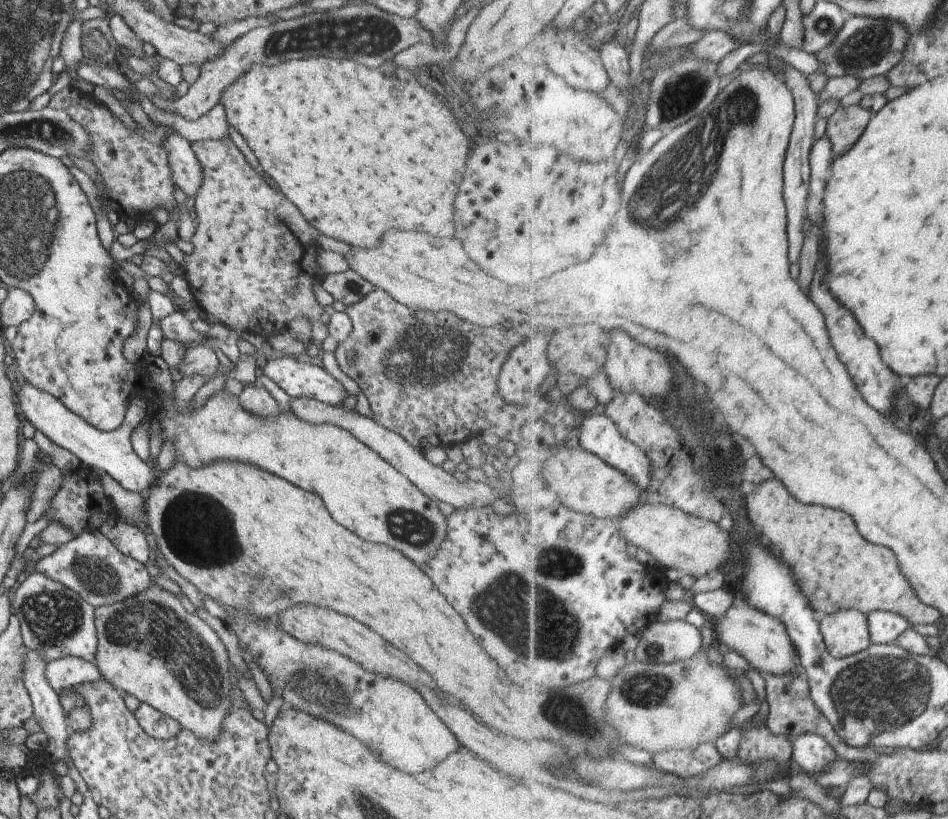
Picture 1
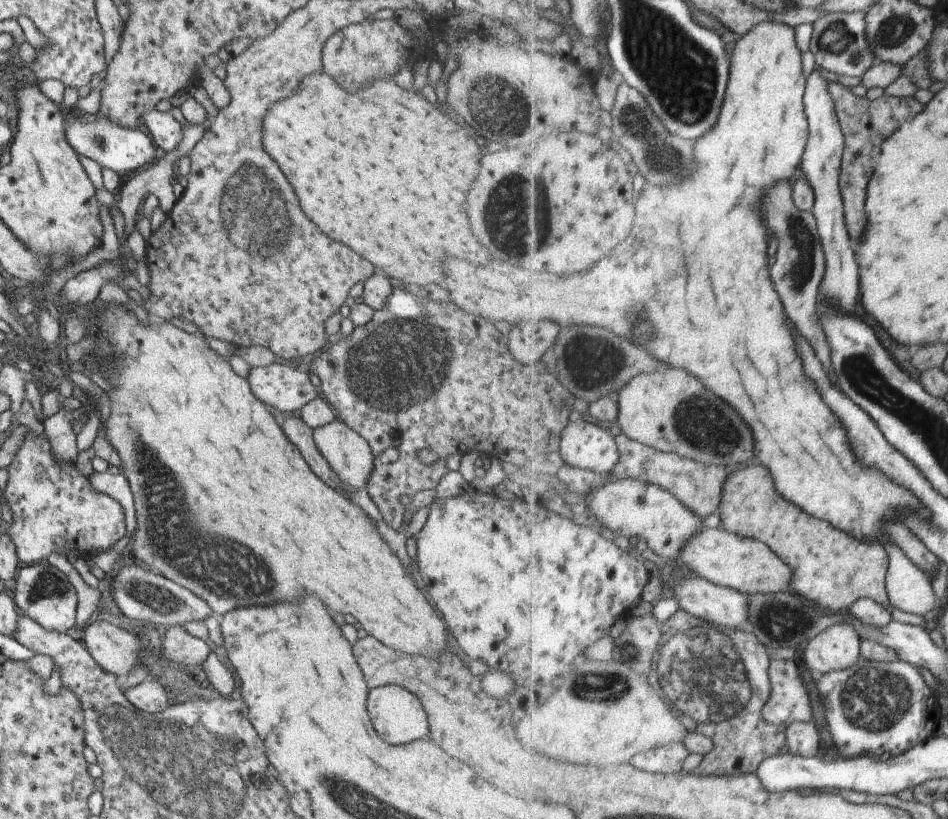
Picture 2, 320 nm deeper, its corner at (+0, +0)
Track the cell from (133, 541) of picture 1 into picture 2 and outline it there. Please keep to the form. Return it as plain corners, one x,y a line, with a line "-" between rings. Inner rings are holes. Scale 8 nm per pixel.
27,429
12,461
5,467
8,477
2,496
11,511
11,523
7,525
6,534
13,543
19,565
44,562
48,554
57,552
64,556
71,552
73,556
87,561
85,550
106,551
124,536
124,514
119,503
106,494
97,492
90,485
89,476
82,476
73,463
60,462
58,465
44,432
34,435
31,429

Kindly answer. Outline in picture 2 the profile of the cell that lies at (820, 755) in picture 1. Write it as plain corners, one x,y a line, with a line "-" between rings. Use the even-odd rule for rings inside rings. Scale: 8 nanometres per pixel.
813,721
794,722
786,727
788,748
794,755
815,757
819,752
819,730

